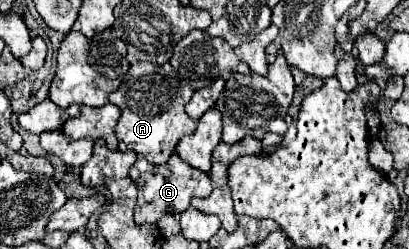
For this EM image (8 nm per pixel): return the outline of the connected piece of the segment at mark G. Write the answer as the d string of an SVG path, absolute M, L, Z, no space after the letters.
M174 154L170 158L170 162L164 166L150 164L142 158L130 168L130 178L138 186L138 202L134 208L136 224L158 222L164 214L180 214L190 206L192 198L206 198L212 192L210 176L202 170L192 168L188 162L182 162L182 158L178 154Z

